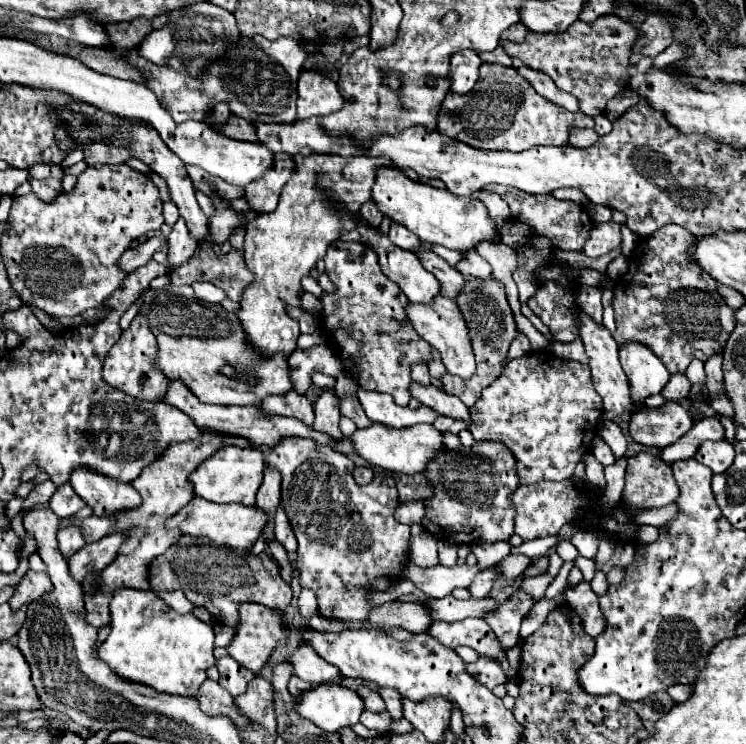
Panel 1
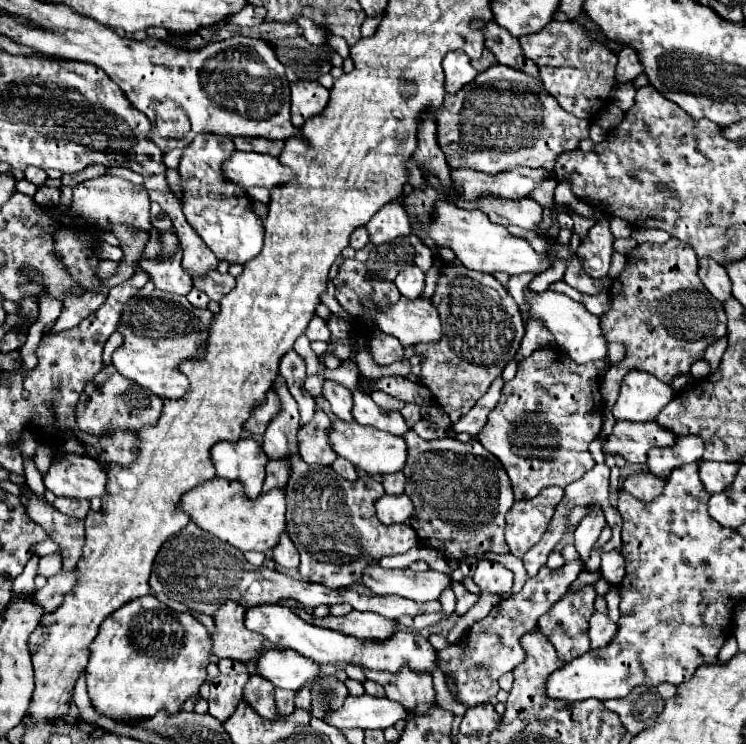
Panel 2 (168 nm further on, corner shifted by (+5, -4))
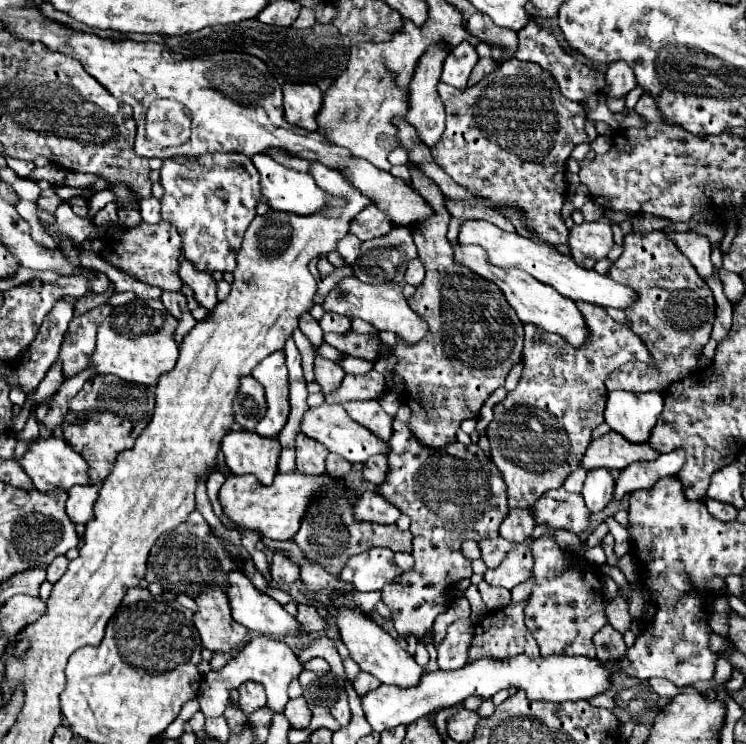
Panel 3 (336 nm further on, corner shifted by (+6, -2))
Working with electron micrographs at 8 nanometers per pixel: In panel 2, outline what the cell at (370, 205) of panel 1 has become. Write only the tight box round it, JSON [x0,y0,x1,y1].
[350,227,368,251]

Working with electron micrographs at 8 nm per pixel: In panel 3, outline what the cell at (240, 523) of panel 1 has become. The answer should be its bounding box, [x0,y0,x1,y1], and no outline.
[217,473,333,541]

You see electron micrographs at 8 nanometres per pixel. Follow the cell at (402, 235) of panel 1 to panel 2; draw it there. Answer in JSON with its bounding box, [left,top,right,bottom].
[366,201,412,245]

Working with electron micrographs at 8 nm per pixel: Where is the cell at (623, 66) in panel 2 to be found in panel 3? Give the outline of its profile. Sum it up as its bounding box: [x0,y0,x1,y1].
[605,61,637,97]

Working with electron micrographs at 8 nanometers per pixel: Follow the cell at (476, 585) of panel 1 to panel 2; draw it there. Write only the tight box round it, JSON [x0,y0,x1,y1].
[474,559,514,593]

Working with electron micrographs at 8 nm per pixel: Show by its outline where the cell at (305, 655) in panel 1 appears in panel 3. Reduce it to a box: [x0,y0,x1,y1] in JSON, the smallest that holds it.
[197,637,303,717]

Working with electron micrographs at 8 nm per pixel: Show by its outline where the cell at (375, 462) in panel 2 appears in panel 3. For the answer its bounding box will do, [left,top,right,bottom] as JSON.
[301,403,391,463]

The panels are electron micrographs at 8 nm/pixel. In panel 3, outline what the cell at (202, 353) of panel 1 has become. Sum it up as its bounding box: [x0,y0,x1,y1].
[91,299,179,387]

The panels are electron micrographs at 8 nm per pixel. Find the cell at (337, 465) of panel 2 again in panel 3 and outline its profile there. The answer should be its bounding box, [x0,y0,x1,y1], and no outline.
[325,453,351,479]

